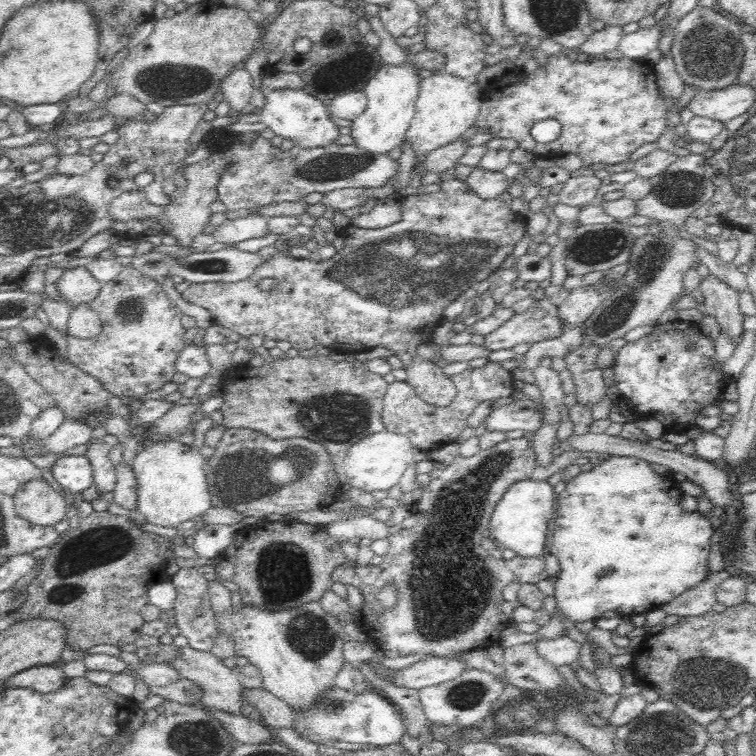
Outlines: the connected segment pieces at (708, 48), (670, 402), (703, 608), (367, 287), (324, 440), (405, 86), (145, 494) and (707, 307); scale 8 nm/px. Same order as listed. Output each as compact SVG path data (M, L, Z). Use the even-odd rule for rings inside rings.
M697 7L674 23L673 33L673 45L669 53L674 57L676 73L684 85L708 91L737 84L744 54L743 44L740 42L741 21L717 7Z
M682 320L658 324L648 335L641 339L629 342L615 352L615 361L612 364L612 383L620 390L621 402L628 402L636 407L638 414L645 419L658 419L663 422L669 432L684 434L693 426L692 421L703 416L703 411L711 405L720 402L722 391L726 385L723 379L722 368L714 370L716 343L699 328L694 322Z
M724 568L723 571L711 573L699 582L693 589L678 595L673 601L660 605L658 608L666 614L679 617L704 616L712 612L713 606L717 603L715 592L720 582L730 578L733 573Z
M453 178L451 181L442 182L442 190L433 193L422 194L421 191L417 195L410 195L409 197L402 197L401 201L401 220L386 226L386 228L365 229L353 226L348 226L339 231L339 234L344 238L344 247L336 252L331 258L321 259L318 261L311 261L310 259L299 260L294 258L290 253L290 246L287 243L281 242L276 245L276 253L264 259L262 264L254 270L254 272L246 279L240 282L223 283L223 282L205 282L202 284L191 284L181 294L190 304L198 304L206 310L210 310L213 322L216 325L223 326L224 328L232 330L241 334L243 337L249 337L252 334L260 334L265 339L287 340L291 346L296 350L311 350L316 344L324 344L332 351L340 352L343 354L352 354L354 352L364 352L373 348L386 348L393 352L403 362L403 368L406 371L407 377L405 381L413 387L418 397L429 406L436 408L444 408L450 406L454 402L457 390L455 384L452 382L451 377L444 373L443 368L440 367L438 359L425 361L420 359L416 350L420 344L429 344L432 342L432 334L445 320L444 311L447 306L457 300L465 292L469 286L480 281L488 280L488 278L496 273L505 260L512 255L514 247L522 237L526 234L526 222L523 216L516 214L512 211L513 197L508 191L498 194L494 198L483 199L478 196L469 187L466 180L461 178ZM262 279L274 279L276 286L274 290L262 290L259 287L259 282Z
M315 354L315 357L311 359L302 358L300 355L296 357L283 356L283 359L276 359L271 363L264 363L261 367L250 366L246 369L246 372L240 372L240 368L238 368L236 376L238 376L238 378L240 378L240 376L244 376L244 378L252 378L252 376L254 376L254 378L260 378L260 376L262 376L262 384L232 384L232 386L225 388L227 391L223 398L224 404L222 406L222 416L224 417L224 426L226 426L227 429L244 428L254 430L255 432L266 435L266 437L276 441L294 438L306 438L307 440L312 440L312 442L321 444L321 446L326 448L326 451L328 451L330 457L334 460L334 465L336 465L336 468L338 468L339 471L341 471L341 465L344 463L344 458L346 458L354 444L358 444L358 442L360 442L362 438L366 438L366 436L385 431L381 421L383 414L383 399L384 395L387 393L389 384L384 380L383 376L370 372L364 362L358 360L334 361L333 359L330 359L330 357L318 354Z
M405 61L400 65L384 65L370 78L366 86L366 110L352 124L355 145L374 154L387 154L392 148L404 143L406 131L416 114L416 101L427 72L422 67Z
M176 440L159 442L147 450L140 449L130 466L137 483L137 510L146 522L174 528L186 520L197 520L212 508L206 460L198 450Z
M710 275L699 286L704 296L701 309L712 316L720 332L730 337L735 346L742 340L744 314L739 309L739 290Z

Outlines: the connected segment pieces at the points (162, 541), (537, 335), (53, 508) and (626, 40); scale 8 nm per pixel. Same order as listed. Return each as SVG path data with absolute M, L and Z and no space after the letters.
M92 511L92 514L86 520L80 521L78 528L61 533L59 540L48 548L50 550L48 555L38 562L38 564L40 563L38 575L24 588L26 599L14 610L14 614L17 614L16 618L14 618L14 623L34 619L50 619L62 623L64 629L67 630L64 641L66 641L67 646L71 646L75 650L88 650L91 646L98 646L98 644L110 644L110 646L118 646L121 649L125 644L134 644L142 636L141 628L145 622L143 621L141 610L143 606L149 603L148 589L154 583L158 583L166 577L166 563L168 563L171 556L169 552L171 543L171 538L164 538L164 536L142 531L132 521L129 521L126 516L112 515L108 511Z
M544 298L541 301L532 303L531 307L522 314L512 313L510 320L485 336L483 346L494 351L508 350L508 348L514 348L517 344L522 343L533 345L537 342L558 338L569 328L571 326L566 326L560 318L558 307Z
M34 478L13 495L16 514L36 526L54 526L64 520L66 503L43 478Z
M655 25L651 29L641 28L637 32L625 34L617 50L622 52L623 58L646 62L657 54L658 40L660 40L660 27L658 27L658 25Z

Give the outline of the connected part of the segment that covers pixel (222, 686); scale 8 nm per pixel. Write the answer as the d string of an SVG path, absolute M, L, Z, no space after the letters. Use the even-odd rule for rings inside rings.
M189 644L184 647L178 647L177 651L178 656L174 658L172 666L182 677L194 682L194 685L199 687L203 706L207 706L212 710L223 710L232 714L240 714L243 687L238 671L228 669L211 651L194 650Z

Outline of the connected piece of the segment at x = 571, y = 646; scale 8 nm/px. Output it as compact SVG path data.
M564 635L553 639L542 639L534 643L536 653L548 664L560 668L579 659L579 644Z

